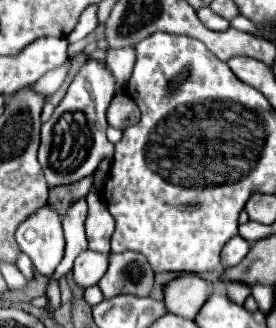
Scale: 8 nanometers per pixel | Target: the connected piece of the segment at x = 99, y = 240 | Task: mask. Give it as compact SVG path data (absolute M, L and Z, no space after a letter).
M94 192L89 193L86 200L88 215L85 228L87 228L89 250L109 254L109 238L115 230L115 222L107 210L107 203L100 194Z

